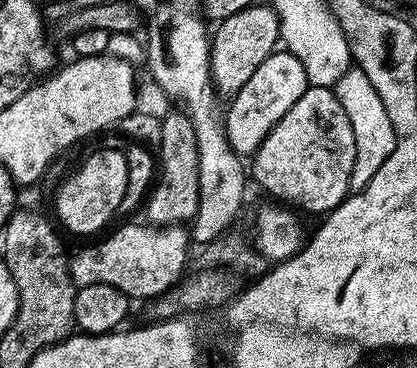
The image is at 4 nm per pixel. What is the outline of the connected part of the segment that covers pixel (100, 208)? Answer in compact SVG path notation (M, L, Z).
M105 147L102 151L93 151L81 164L78 165L77 171L73 171L61 183L61 188L57 191L57 215L61 218L60 226L66 227L69 231L74 231L77 235L96 236L101 226L108 221L114 214L120 212L123 193L127 193L127 161L125 160L124 150L116 151L113 147Z

